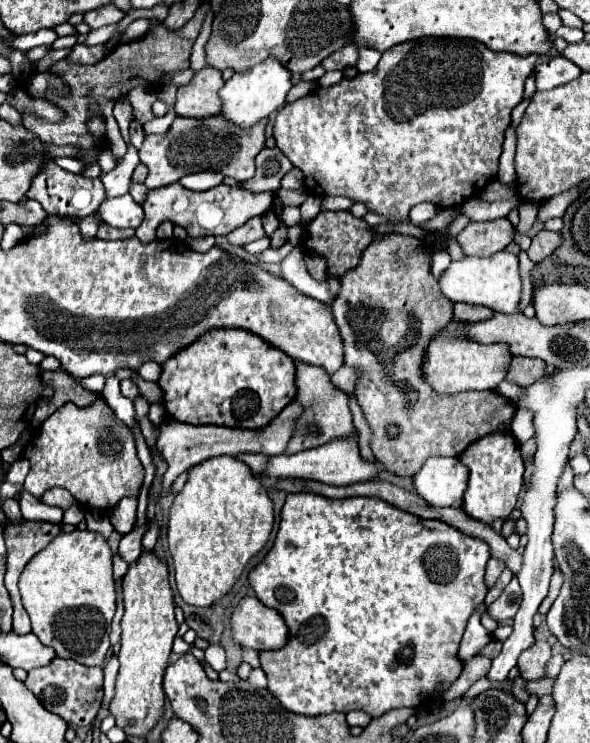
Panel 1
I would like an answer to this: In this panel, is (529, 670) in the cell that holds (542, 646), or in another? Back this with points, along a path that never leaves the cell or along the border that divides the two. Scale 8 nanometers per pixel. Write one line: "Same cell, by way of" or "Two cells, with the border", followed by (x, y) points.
Same cell, by way of (534, 658)

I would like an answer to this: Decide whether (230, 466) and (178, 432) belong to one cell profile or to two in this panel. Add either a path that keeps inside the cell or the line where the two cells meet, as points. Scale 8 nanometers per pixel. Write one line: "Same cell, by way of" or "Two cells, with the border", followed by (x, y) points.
Two cells, with the border (190, 470), (197, 464), (207, 462), (208, 459), (213, 459), (219, 457), (220, 455), (236, 456)

